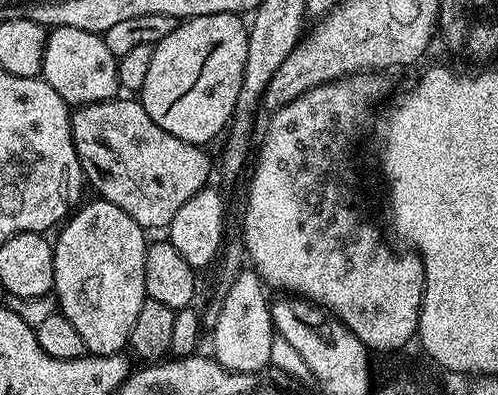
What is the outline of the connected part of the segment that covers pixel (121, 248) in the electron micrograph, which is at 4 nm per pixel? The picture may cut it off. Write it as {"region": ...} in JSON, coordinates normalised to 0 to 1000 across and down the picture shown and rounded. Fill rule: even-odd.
{"region":[[[207,506],[191,509],[193,511],[177,514],[171,509],[167,519],[118,575],[116,590],[120,590],[120,595],[108,603],[104,628],[104,646],[108,648],[108,752],[116,767],[118,792],[129,795],[133,810],[141,810],[141,820],[149,820],[149,833],[155,835],[157,851],[165,851],[165,871],[169,873],[171,889],[175,889],[177,896],[221,901],[223,896],[243,894],[243,889],[257,876],[261,841],[269,830],[269,810],[277,810],[277,787],[281,787],[289,767],[293,752],[289,739],[293,729],[293,638],[297,635],[299,615],[295,610],[289,613],[289,600],[293,600],[289,575],[279,572],[261,547],[253,547],[253,537],[245,537],[245,527],[237,527],[237,516],[221,516]]]}

